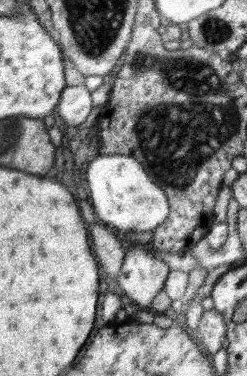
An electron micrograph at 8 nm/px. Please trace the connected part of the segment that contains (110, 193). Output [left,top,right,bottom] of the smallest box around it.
[87,155,169,233]

